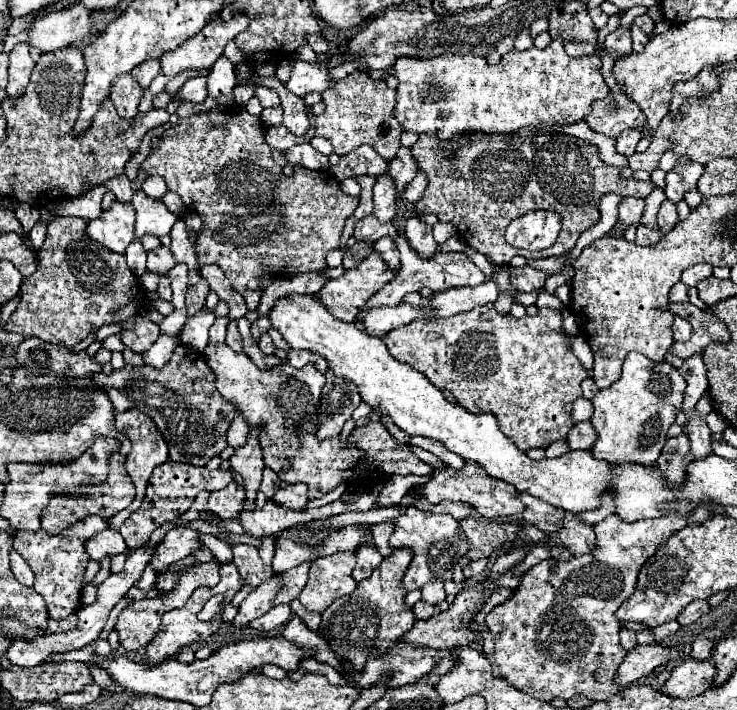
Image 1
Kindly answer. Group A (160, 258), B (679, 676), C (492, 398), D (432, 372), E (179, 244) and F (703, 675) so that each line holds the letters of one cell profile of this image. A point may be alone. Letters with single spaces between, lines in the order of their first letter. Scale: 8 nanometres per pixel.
A
B F
C D
E

